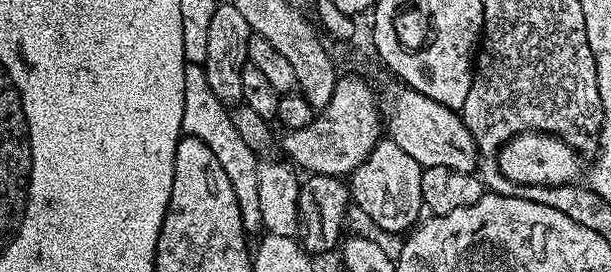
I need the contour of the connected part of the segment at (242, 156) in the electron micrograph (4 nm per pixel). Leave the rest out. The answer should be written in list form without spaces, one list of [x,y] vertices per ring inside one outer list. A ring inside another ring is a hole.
[[[188,108],[181,118],[183,135],[204,140],[208,148],[212,148],[212,156],[220,160],[220,168],[224,168],[228,180],[232,184],[232,192],[236,192],[236,200],[240,204],[240,216],[246,229],[247,235],[254,236],[262,230],[262,217],[260,216],[260,196],[256,184],[256,172],[258,171],[259,157],[244,140],[240,140],[240,132],[236,132],[231,111],[226,108],[217,108],[218,110],[194,110]]]

